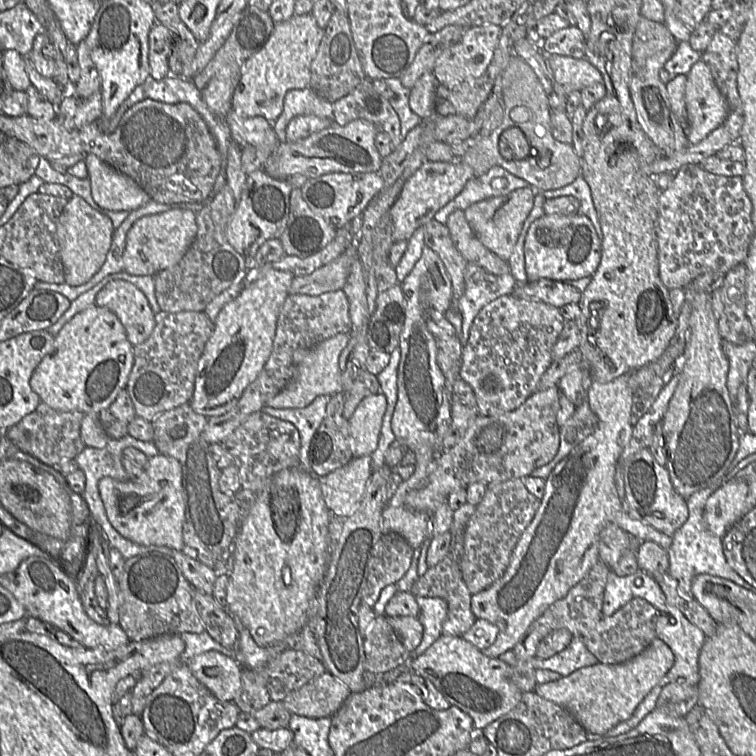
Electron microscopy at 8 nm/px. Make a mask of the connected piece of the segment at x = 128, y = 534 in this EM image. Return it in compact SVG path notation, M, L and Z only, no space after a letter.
M158 454L148 458L143 470L145 480L116 481L104 477L99 481L98 490L107 518L124 538L136 544L181 551L186 546L182 536L185 505L181 465L173 457Z

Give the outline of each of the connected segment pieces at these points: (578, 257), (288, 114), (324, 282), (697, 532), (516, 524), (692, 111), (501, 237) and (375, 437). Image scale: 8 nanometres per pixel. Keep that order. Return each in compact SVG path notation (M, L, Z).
M543 214L529 227L524 243L527 282L540 279L554 281L577 280L592 276L601 259L601 241L588 217Z
M310 88L290 90L284 98L283 110L272 128L279 141L284 141L289 122L299 115L315 115L321 118L333 116L332 103L319 97Z
M352 241L348 249L336 260L316 269L311 274L294 277L289 288L289 295L319 296L342 290L356 258L356 242Z
M705 488L693 493L686 499L688 507L687 521L674 533L672 544L668 549L669 570L668 574L676 584L679 595L683 598L692 597L691 585L695 576L708 574L730 580L735 584L751 590L746 583L727 563L722 545L722 538L713 535L706 527L703 520L703 510L709 496L716 488Z
M522 479L486 486L483 499L476 505L475 512L467 523L464 549L459 561L463 579L472 595L483 591L503 575L519 538L541 504L541 499L527 490Z
M702 60L687 74L685 102L688 116L685 135L690 145L701 142L727 118L727 102Z
M531 186L516 189L504 196L476 202L464 210L464 215L480 242L499 258L507 261L534 205L535 193Z
M384 394L364 398L348 420L353 457L370 456L378 446L387 407Z

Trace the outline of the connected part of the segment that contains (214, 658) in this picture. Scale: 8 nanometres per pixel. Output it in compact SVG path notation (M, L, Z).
M212 650L194 656L188 667L217 699L232 702L240 695L242 666L232 656Z

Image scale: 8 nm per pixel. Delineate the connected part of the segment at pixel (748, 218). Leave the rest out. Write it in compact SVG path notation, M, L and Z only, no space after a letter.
M685 164L677 172L674 173L673 181L664 190L661 190L658 196L658 211L656 219L656 237L657 237L657 260L659 265L659 276L662 283L667 289L675 288L684 289L696 277L708 272L724 272L728 273L734 266L744 263L747 258L749 246L754 235L754 227L752 222L752 203L743 187L743 179L740 176L727 177L712 174L705 171L699 164Z

